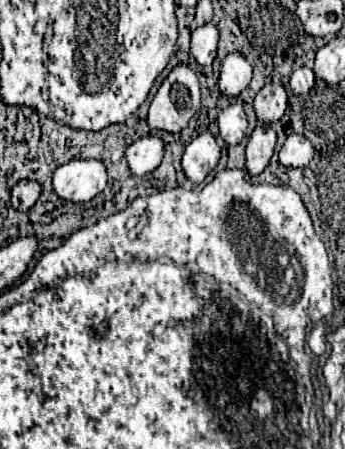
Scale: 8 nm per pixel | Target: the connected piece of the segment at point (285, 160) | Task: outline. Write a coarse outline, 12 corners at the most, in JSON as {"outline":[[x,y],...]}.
{"outline":[[304,135],[286,139],[278,155],[284,167],[306,167],[314,149]]}

